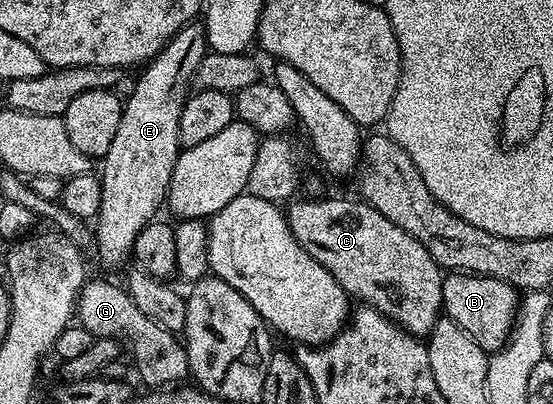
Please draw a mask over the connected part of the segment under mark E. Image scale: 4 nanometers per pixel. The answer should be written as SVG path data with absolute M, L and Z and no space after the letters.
M200 22L188 24L164 47L160 53L143 65L140 77L132 88L128 100L123 101L124 113L118 122L118 131L114 133L114 142L110 142L110 150L102 157L104 172L99 173L102 186L102 206L94 221L96 233L96 252L108 264L120 264L132 256L134 238L151 220L157 219L156 212L165 203L168 187L174 174L176 159L182 151L178 138L178 118L182 118L182 106L190 95L190 85L194 70L198 70L198 62L202 62L206 51L204 25Z

